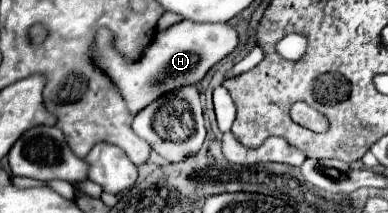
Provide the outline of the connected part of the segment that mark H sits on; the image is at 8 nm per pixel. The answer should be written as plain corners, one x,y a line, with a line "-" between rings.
180,21
178,25
155,35
152,43
142,53
140,61
128,63
112,49
112,35
110,31
102,29
96,35
94,43
94,59
96,65
106,69
110,79
116,87
120,87
122,97
126,99
132,113
138,113
140,107
150,105
158,95
172,91
174,87
182,87
182,83
198,83
206,71
224,59
238,43
238,33
228,23
192,23

